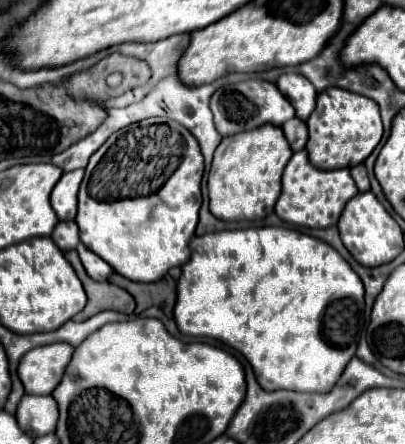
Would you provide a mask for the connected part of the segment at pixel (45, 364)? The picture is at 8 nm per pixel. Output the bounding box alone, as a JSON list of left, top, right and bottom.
[18,343,74,395]

